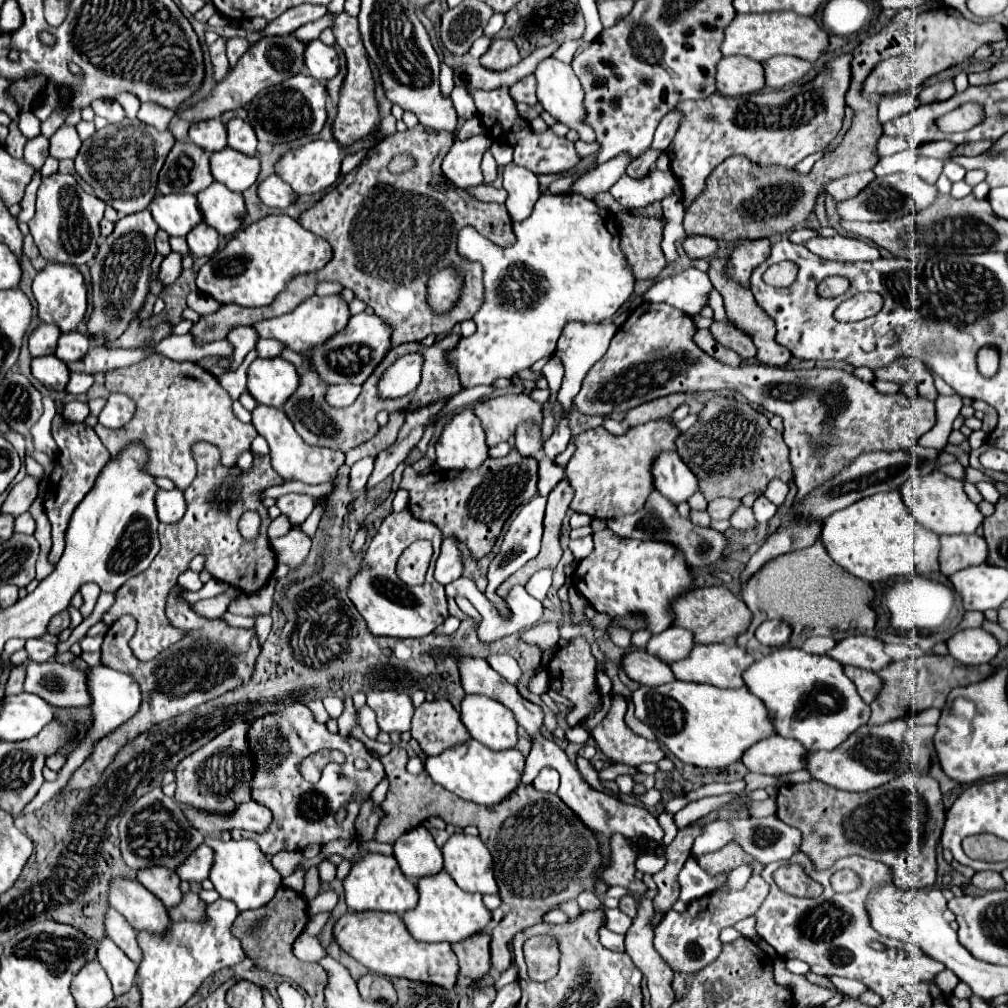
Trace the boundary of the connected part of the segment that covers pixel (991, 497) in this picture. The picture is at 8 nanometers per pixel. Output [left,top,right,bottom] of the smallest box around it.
[976,481,1000,503]

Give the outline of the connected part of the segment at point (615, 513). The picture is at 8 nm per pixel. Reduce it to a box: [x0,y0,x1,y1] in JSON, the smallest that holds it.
[566,417,680,521]

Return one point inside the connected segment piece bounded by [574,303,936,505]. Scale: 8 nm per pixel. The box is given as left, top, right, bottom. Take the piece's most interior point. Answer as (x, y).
(830, 417)

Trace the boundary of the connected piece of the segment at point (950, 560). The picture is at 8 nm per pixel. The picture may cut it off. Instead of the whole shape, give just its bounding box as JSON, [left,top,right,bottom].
[940,535,988,577]

